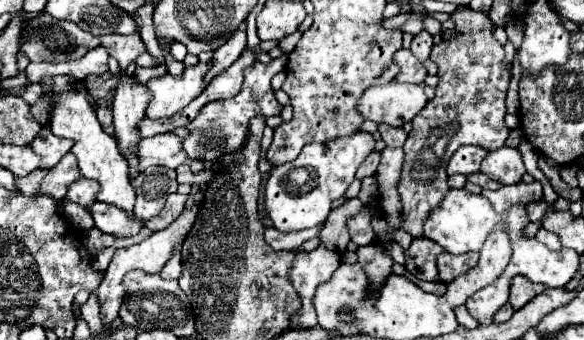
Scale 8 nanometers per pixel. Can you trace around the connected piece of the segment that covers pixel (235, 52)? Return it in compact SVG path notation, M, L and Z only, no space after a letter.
M243 22L243 26L239 26L239 30L235 30L235 34L223 46L219 46L219 50L215 50L213 68L209 70L205 82L211 82L217 74L221 74L223 70L227 70L239 58L239 54L243 52L243 48L247 44L247 40L245 40L245 28L247 28L247 24Z

